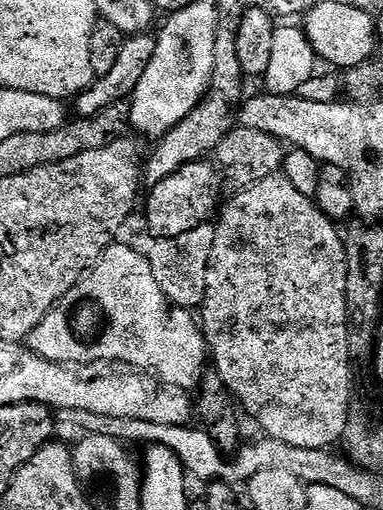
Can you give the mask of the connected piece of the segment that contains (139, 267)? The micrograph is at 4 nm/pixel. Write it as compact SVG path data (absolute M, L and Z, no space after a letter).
M121 242L108 247L64 300L35 325L27 346L52 363L128 365L152 373L166 387L189 389L198 382L207 363L198 320L192 310L171 306L155 281L155 273L151 273L148 258Z

